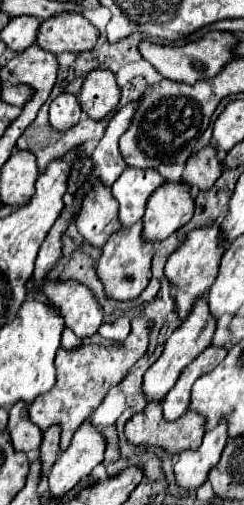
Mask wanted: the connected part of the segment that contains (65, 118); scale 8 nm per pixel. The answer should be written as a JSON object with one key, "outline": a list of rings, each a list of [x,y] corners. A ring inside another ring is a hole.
{"outline":[[[60,93],[52,103],[50,103],[50,125],[58,131],[70,129],[76,125],[82,117],[80,103],[74,95],[70,93]]]}

